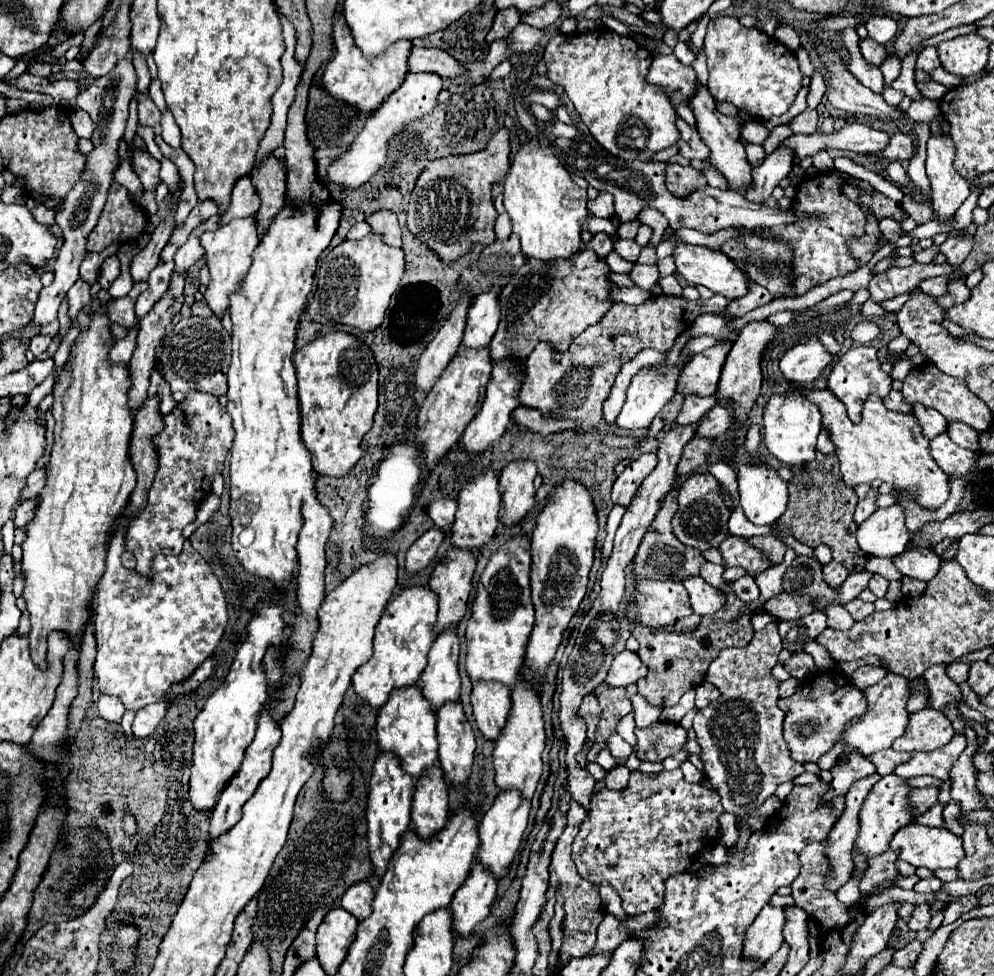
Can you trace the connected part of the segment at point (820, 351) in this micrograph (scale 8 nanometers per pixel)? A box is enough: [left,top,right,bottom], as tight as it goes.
[779,337,833,385]

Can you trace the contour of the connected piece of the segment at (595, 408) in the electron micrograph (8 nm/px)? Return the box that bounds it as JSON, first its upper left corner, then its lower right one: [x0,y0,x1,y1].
[519,295,727,429]

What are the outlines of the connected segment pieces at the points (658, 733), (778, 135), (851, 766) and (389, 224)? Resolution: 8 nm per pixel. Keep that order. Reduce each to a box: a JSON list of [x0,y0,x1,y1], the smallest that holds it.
[[635,723,687,763],[762,123,793,156],[823,753,875,803],[365,211,401,247]]

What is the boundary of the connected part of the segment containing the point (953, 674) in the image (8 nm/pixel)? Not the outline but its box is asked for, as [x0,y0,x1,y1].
[947,661,969,683]

